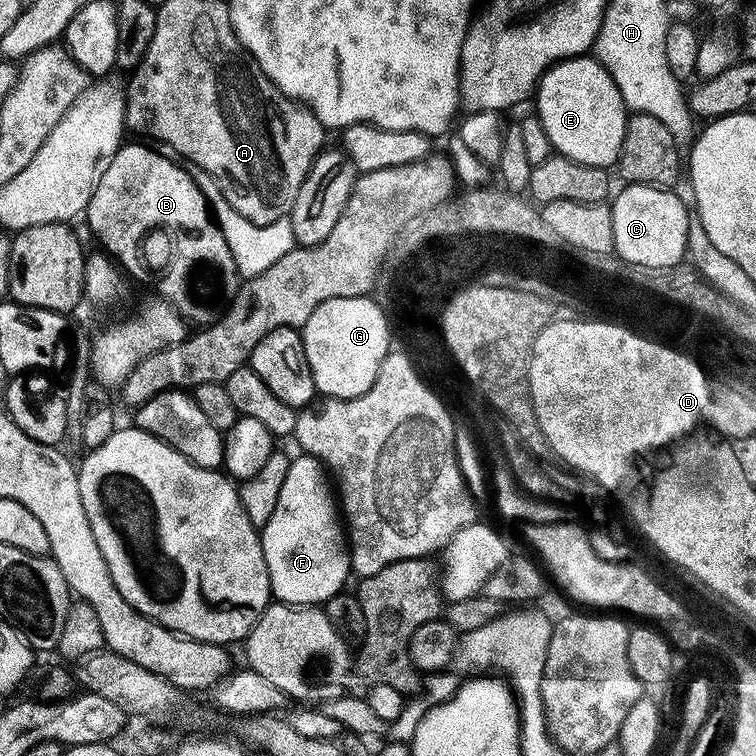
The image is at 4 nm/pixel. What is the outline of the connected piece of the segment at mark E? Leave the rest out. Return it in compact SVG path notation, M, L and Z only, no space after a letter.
M591 55L573 56L571 60L561 60L552 65L543 76L534 93L536 100L535 115L539 116L553 149L561 156L569 156L583 164L593 164L599 168L615 165L620 156L622 138L626 122L630 115L624 107L624 99L610 74L602 67L599 60Z

